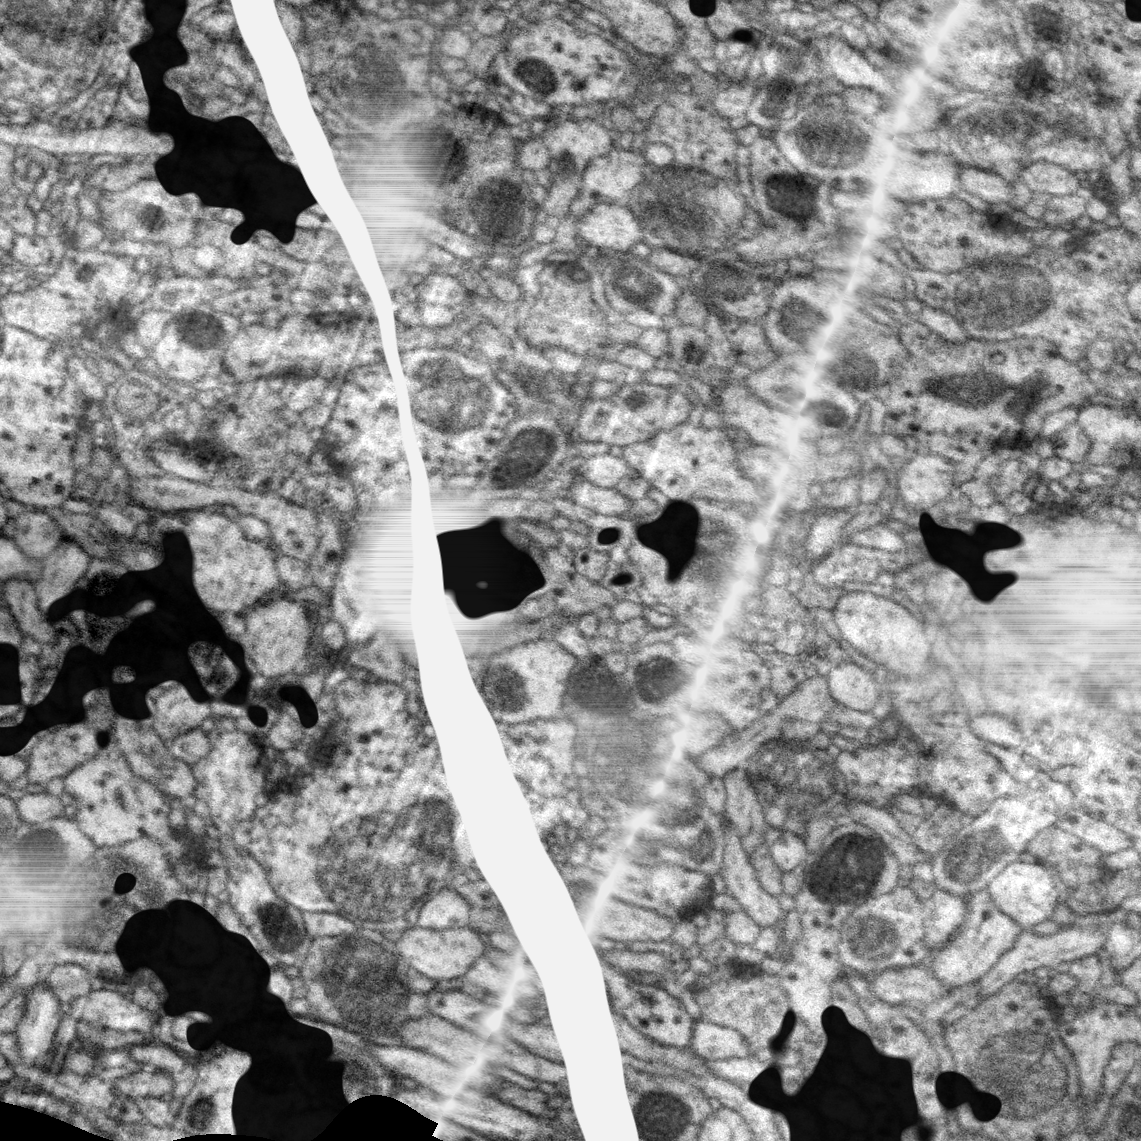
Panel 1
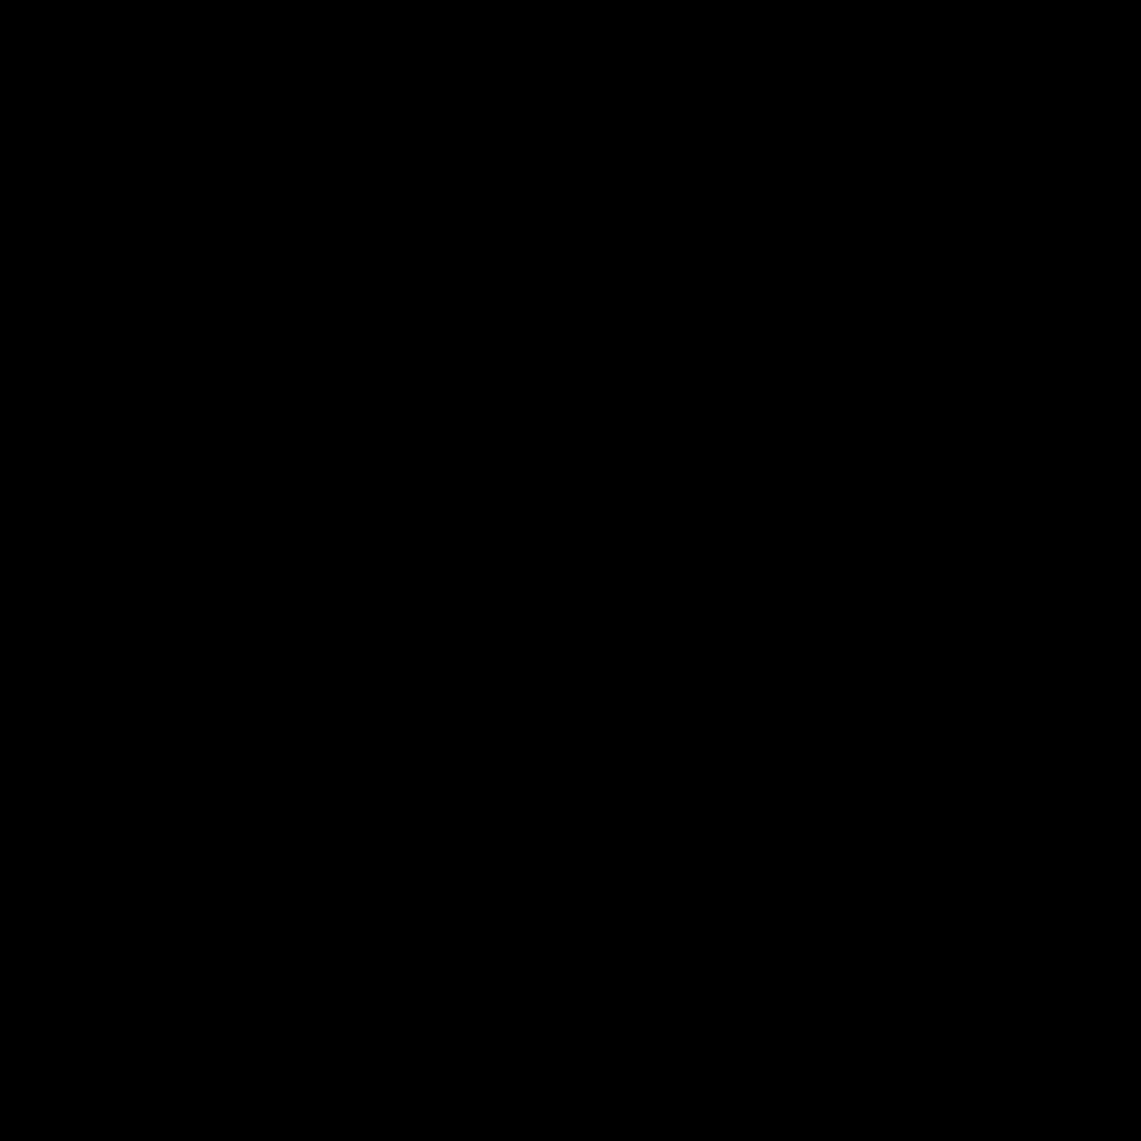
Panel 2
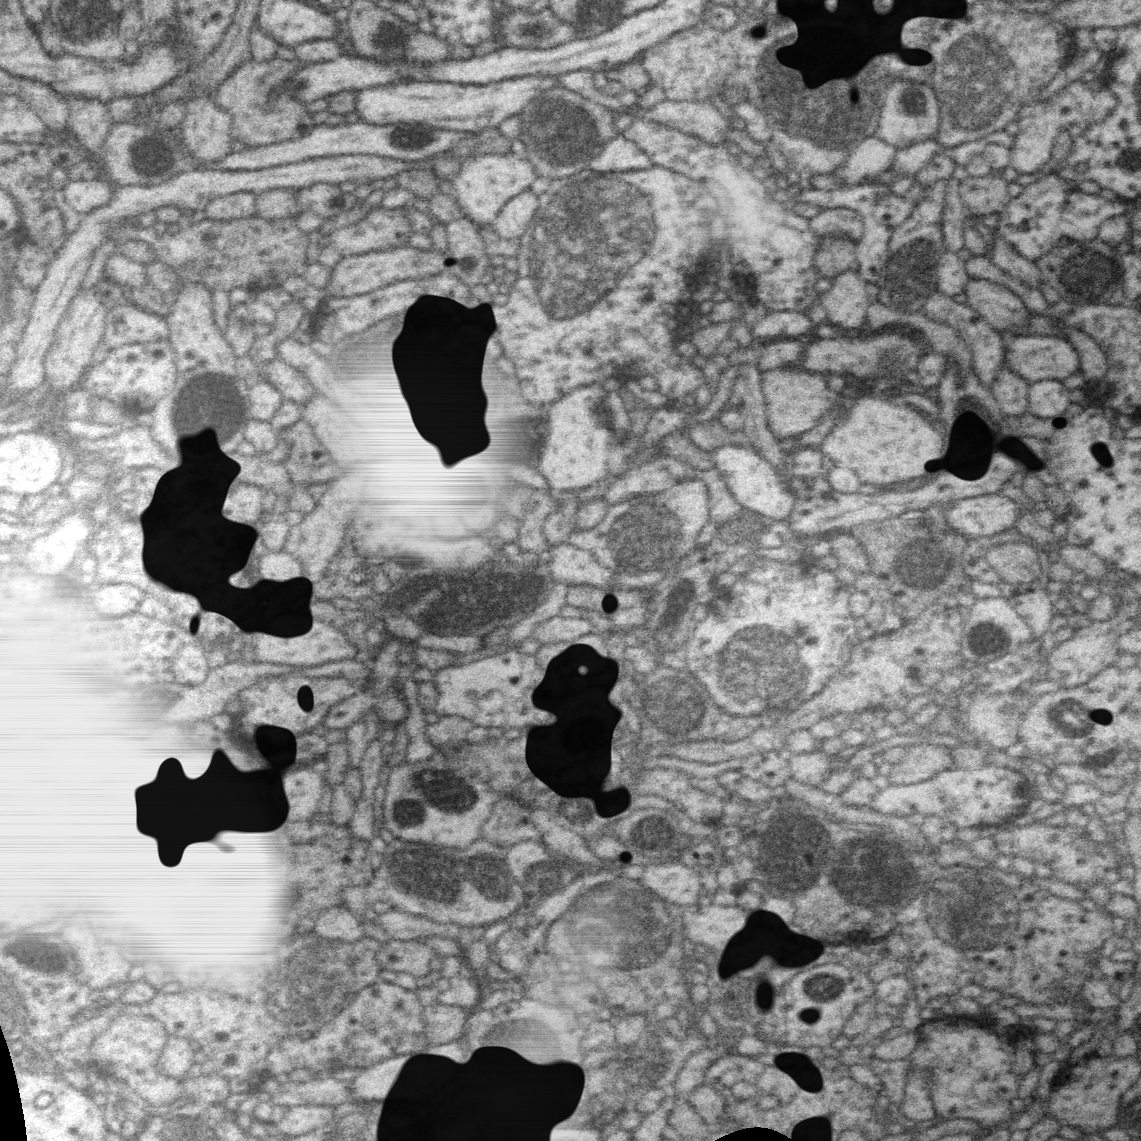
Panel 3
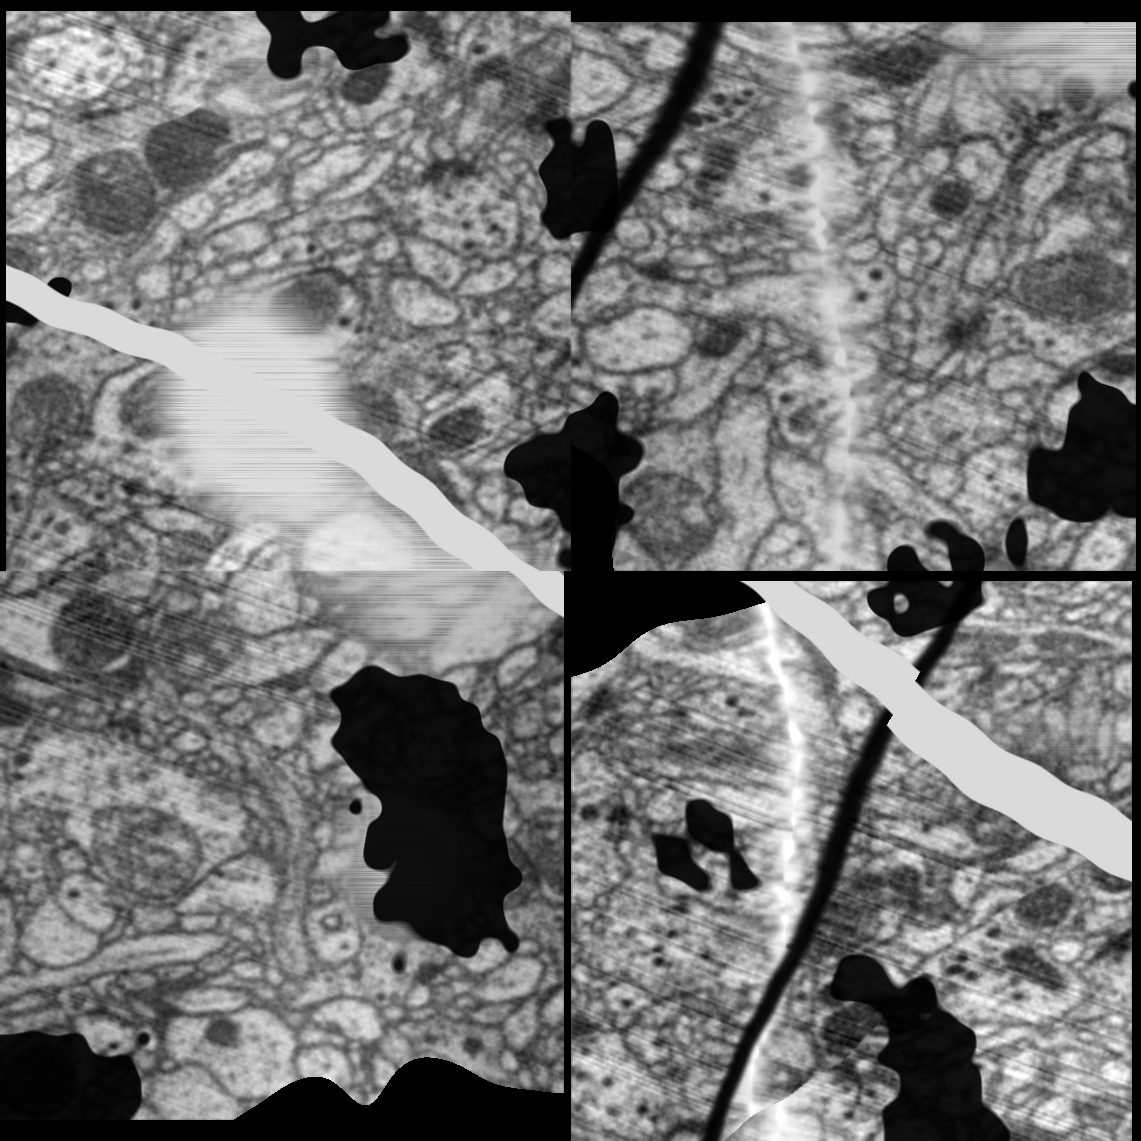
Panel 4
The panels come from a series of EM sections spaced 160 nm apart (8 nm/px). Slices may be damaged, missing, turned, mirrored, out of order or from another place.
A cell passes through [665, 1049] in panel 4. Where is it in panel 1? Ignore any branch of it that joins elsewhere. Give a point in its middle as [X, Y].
[1071, 445]

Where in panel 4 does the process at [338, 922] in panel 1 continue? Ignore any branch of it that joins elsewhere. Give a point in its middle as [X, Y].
[246, 885]

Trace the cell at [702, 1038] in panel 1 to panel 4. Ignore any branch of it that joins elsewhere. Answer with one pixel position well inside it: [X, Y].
[943, 481]

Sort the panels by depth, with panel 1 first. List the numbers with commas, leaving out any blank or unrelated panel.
1, 3, 4

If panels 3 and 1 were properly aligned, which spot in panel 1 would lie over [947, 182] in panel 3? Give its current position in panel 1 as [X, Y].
[42, 767]

